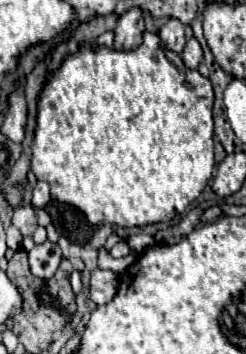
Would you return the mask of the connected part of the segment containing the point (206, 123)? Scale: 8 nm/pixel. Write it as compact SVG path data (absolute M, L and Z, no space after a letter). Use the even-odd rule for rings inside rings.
M147 31L141 47L127 53L109 47L81 47L63 61L41 91L31 171L39 181L49 183L57 201L83 211L91 225L167 223L185 213L211 179L214 99L211 81L199 71L187 69L177 53L162 46L157 33Z

